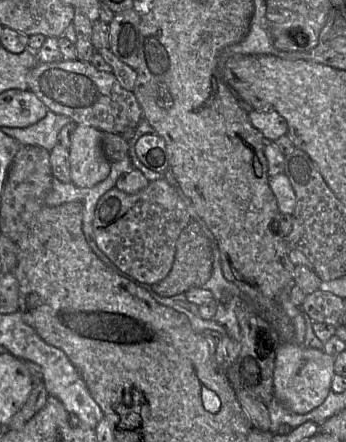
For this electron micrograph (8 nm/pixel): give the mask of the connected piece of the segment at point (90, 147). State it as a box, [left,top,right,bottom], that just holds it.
[69,124,111,188]

